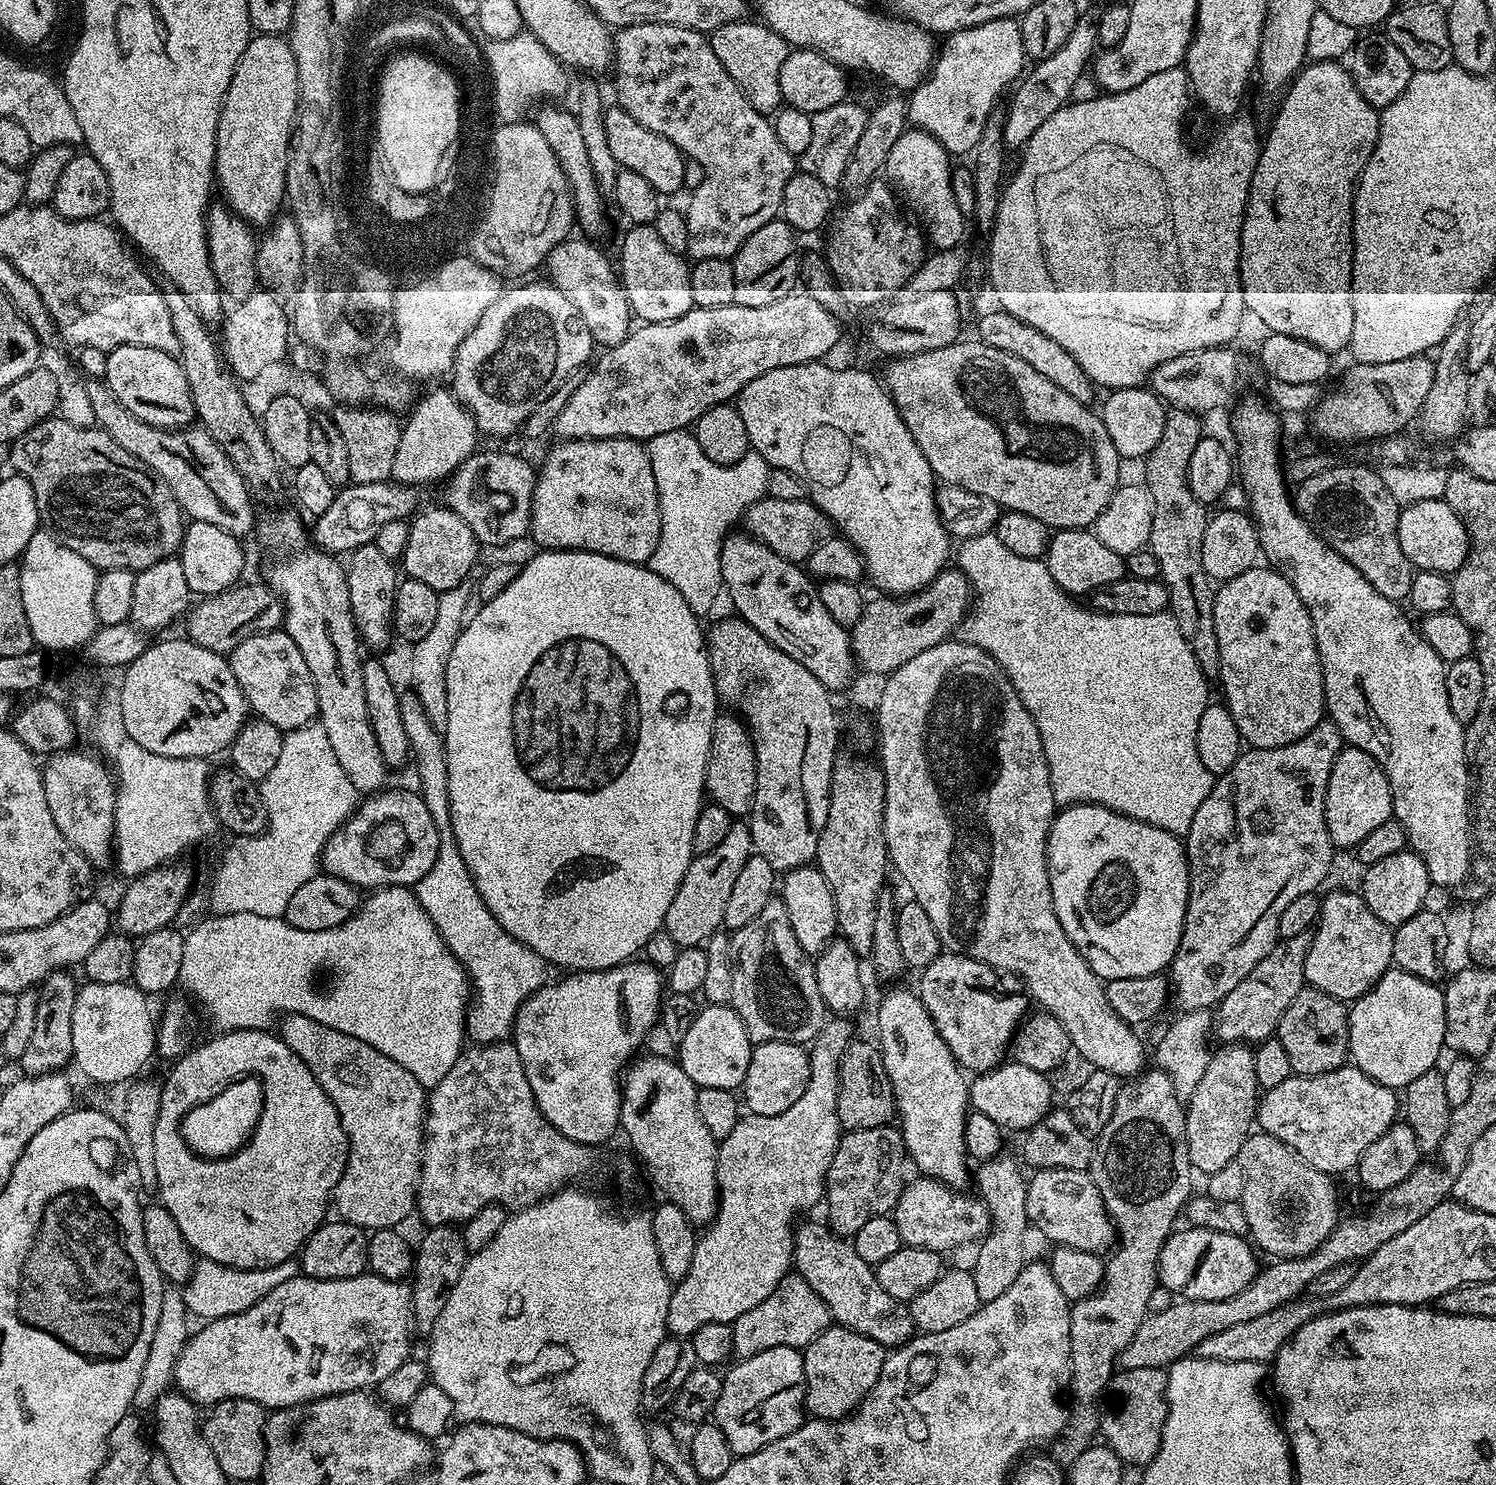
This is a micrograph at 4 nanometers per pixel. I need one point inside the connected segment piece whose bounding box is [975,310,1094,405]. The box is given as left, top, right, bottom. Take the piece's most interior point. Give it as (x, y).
(1000, 329)

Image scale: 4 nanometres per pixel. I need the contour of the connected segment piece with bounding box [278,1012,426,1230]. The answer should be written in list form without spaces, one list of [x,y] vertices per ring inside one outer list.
[[[297,1012],[285,1015],[279,1021],[278,1032],[286,1042],[286,1046],[290,1046],[290,1050],[294,1050],[294,1054],[298,1054],[298,1058],[302,1058],[302,1062],[306,1062],[306,1066],[310,1066],[310,1074],[314,1074],[318,1086],[322,1086],[322,1090],[326,1090],[330,1102],[334,1102],[334,1110],[338,1110],[338,1118],[342,1122],[342,1130],[346,1130],[348,1161],[346,1162],[346,1170],[342,1174],[342,1178],[338,1182],[334,1193],[334,1208],[335,1211],[336,1208],[340,1211],[337,1212],[339,1219],[349,1220],[351,1224],[356,1224],[365,1230],[400,1226],[400,1223],[411,1212],[413,1215],[416,1208],[416,1185],[420,1183],[420,1158],[424,1151],[426,1089],[418,1082],[418,1078],[414,1078],[414,1074],[410,1074],[410,1070],[406,1070],[398,1062],[394,1062],[394,1058],[386,1058],[386,1054],[378,1054],[378,1050],[374,1050],[374,1046],[366,1046],[366,1042],[362,1042],[358,1038],[350,1038],[350,1034],[342,1034],[342,1030],[334,1030],[333,1028],[322,1026],[322,1022],[314,1022],[314,1018],[306,1018]]]

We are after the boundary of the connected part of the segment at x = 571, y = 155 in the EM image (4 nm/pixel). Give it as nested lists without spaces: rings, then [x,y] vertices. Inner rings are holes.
[[[548,102],[535,109],[534,123],[536,129],[550,142],[550,150],[558,158],[562,170],[568,179],[568,185],[572,188],[572,211],[575,223],[581,228],[583,235],[588,238],[597,238],[608,228],[608,212],[604,209],[605,193],[600,191],[598,182],[595,181],[594,171],[590,166],[589,157],[586,154],[585,141],[582,139],[581,127],[575,111],[567,112],[564,108],[555,108],[555,103]]]

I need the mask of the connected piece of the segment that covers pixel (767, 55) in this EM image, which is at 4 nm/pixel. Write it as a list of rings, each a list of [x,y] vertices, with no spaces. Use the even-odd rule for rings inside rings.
[[[745,18],[735,20],[710,34],[714,54],[718,54],[718,62],[726,66],[726,74],[734,78],[738,90],[754,106],[754,110],[772,114],[781,107],[782,90],[778,86],[778,74],[782,74],[782,62],[786,62],[790,45],[774,30],[767,28],[763,22]]]

